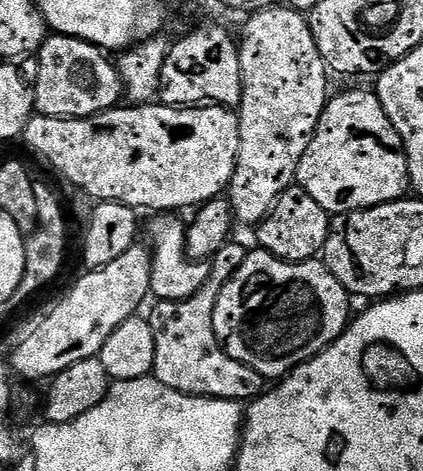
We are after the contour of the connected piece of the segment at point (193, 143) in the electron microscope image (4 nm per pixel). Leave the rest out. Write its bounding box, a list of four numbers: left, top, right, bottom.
[23,102,240,212]

